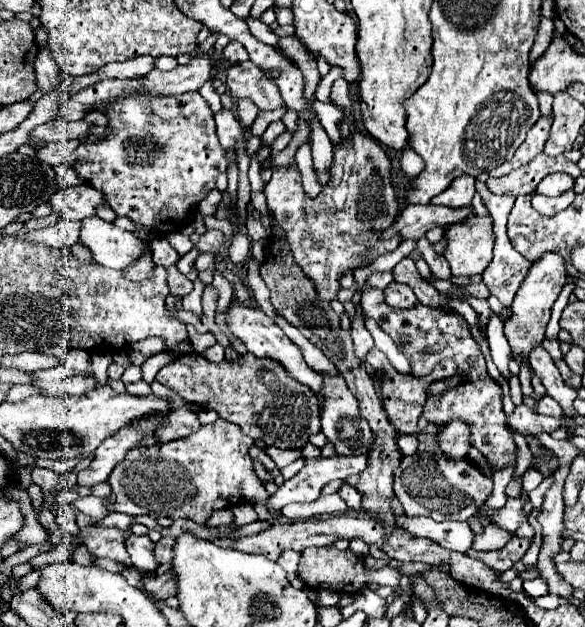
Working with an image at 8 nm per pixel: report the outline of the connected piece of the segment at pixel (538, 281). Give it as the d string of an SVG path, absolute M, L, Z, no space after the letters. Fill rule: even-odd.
M545 253L537 263L531 265L531 269L529 269L525 281L521 283L521 287L515 295L515 301L511 305L511 317L505 321L505 327L503 327L503 333L511 345L511 357L515 361L519 361L519 359L527 361L533 345L543 341L545 327L547 327L547 321L551 315L551 307L553 307L561 287L565 285L565 281L567 281L567 273L565 273L561 255Z

